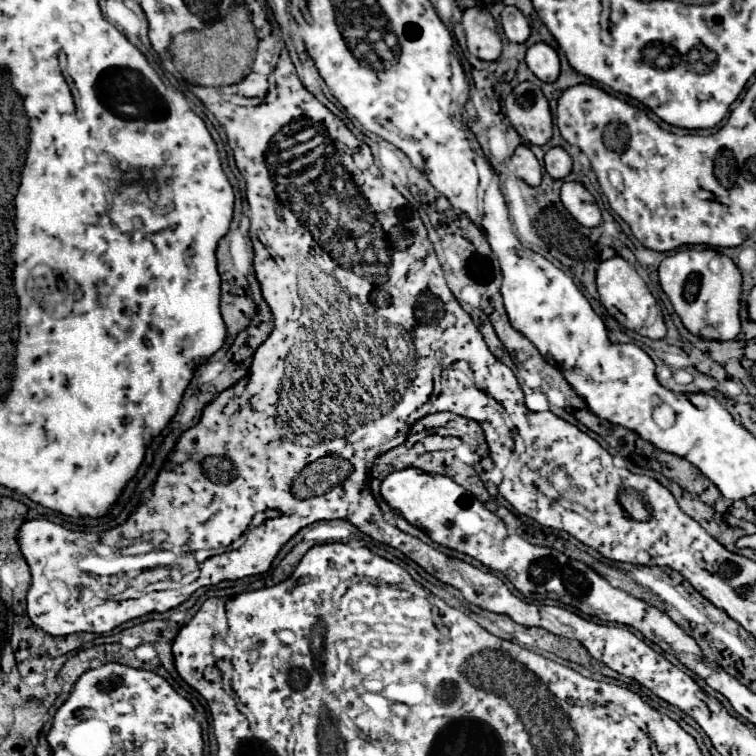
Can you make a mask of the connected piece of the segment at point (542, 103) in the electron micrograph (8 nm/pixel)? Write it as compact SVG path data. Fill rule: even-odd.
M521 82L505 100L507 118L517 134L529 142L543 146L553 134L553 122L547 98L533 82Z

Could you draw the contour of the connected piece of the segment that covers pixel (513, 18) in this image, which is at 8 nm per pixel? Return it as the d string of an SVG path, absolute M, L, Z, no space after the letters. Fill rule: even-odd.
M515 6L503 8L501 26L509 42L525 42L529 38L529 22Z

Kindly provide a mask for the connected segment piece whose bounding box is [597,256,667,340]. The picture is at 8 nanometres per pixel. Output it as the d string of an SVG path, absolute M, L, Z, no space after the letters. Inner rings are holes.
M619 256L601 262L601 266L597 268L597 290L599 290L599 298L601 298L603 306L607 308L607 312L621 326L625 326L625 328L629 328L645 338L651 338L651 340L665 338L667 328L663 322L661 308L657 306L655 298L651 296L645 280L637 274L637 270L629 262L625 262Z

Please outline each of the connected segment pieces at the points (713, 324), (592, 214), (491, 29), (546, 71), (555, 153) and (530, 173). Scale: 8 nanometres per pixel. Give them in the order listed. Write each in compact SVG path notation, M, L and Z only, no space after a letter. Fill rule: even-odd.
M681 248L679 252L667 256L659 264L659 282L663 292L669 296L677 316L681 318L683 326L705 340L733 340L741 332L741 320L739 320L739 310L741 310L741 292L743 292L743 274L735 266L735 262L711 248L697 250L697 248Z
M563 182L561 202L579 224L593 228L601 222L601 212L595 204L595 198L585 190L581 182Z
M469 8L463 12L463 30L467 36L467 48L479 60L497 60L501 54L501 38L493 16L481 8Z
M543 42L533 44L527 50L527 66L541 82L555 82L559 76L559 56Z
M551 148L545 154L545 170L551 178L565 178L571 172L571 156L563 148Z
M521 144L515 154L511 156L511 164L515 168L515 174L525 180L529 186L539 186L541 184L541 166L535 158L535 154L525 146Z

